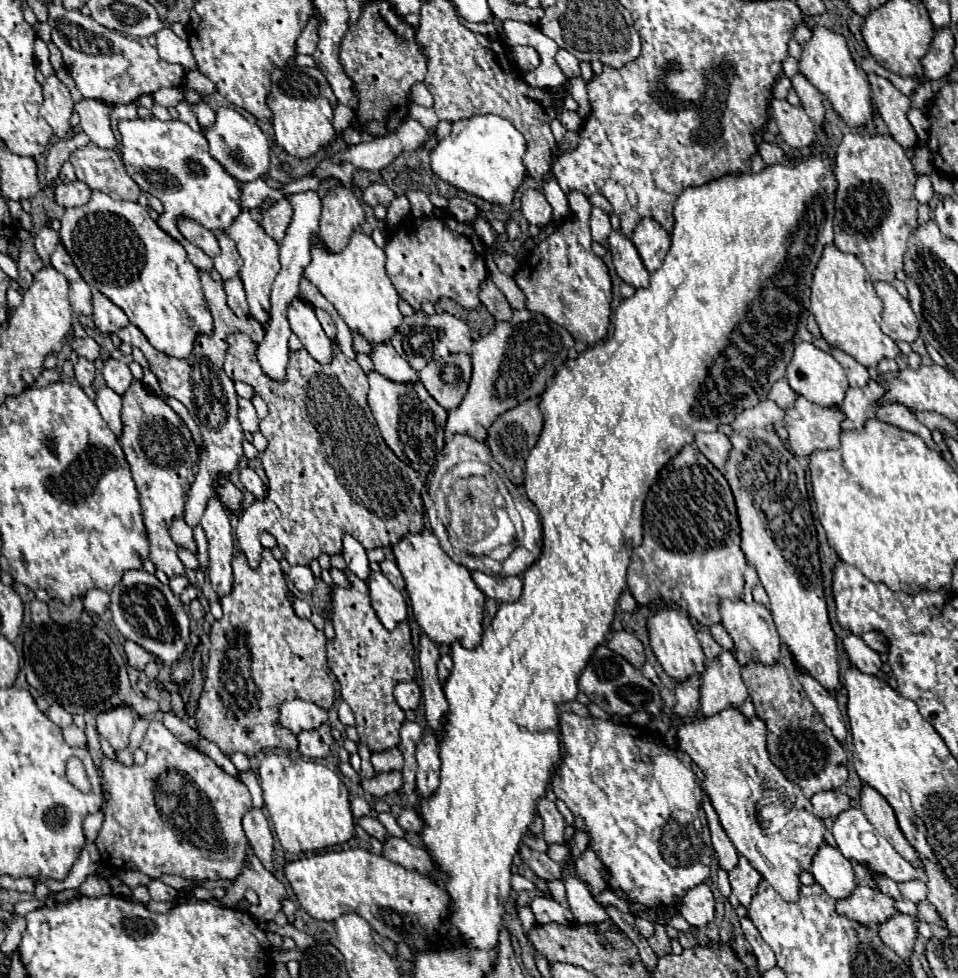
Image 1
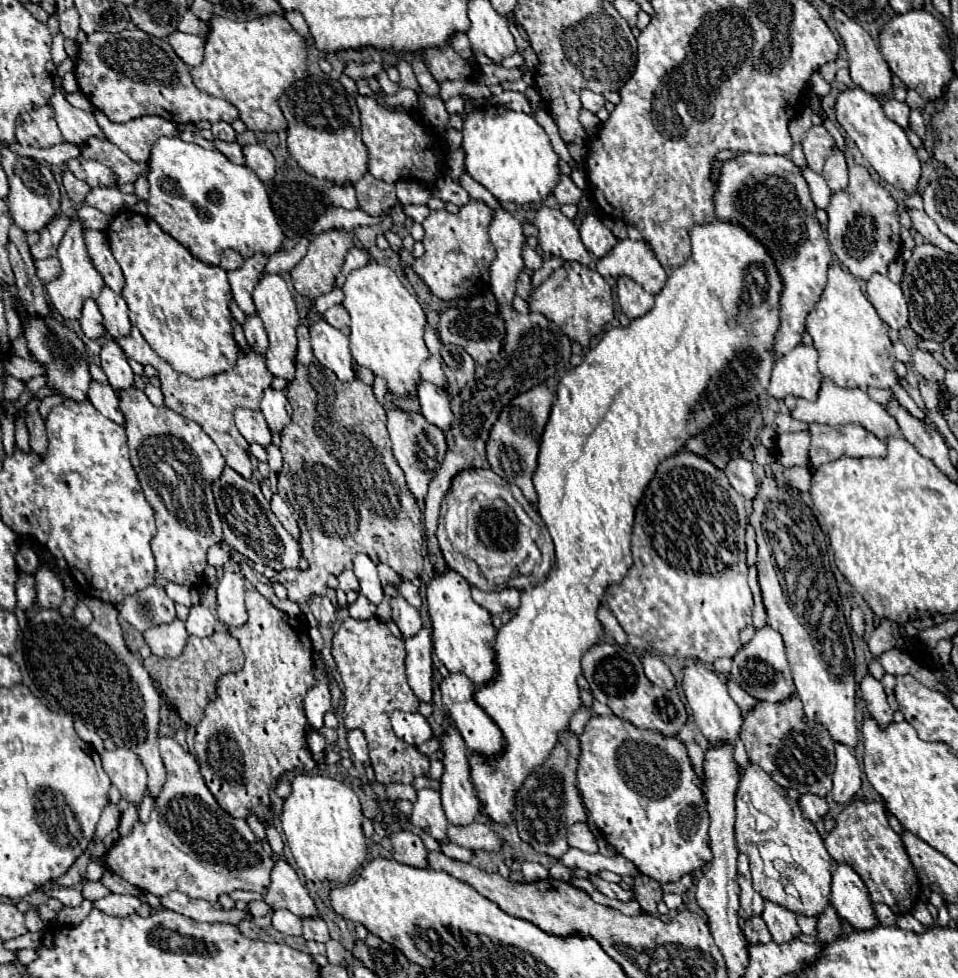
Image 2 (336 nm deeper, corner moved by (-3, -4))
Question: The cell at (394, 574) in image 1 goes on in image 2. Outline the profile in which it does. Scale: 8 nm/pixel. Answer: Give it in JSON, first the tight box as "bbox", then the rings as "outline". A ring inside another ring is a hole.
{"bbox":[397,580,421,610],"outline":[[[403,580],[403,582],[397,586],[397,590],[401,592],[401,596],[403,596],[403,598],[413,606],[413,608],[421,610],[421,596],[419,596],[419,588],[417,588],[413,582]]]}

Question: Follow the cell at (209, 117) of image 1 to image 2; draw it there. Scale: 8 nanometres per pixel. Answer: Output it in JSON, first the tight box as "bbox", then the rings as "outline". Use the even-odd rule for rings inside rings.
{"bbox":[215,140,245,164],"outline":[[[217,140],[215,144],[217,144],[219,152],[225,154],[233,164],[245,164],[243,150],[241,150],[241,146],[239,146],[237,142],[231,142],[231,144],[229,144],[229,142],[221,142],[221,140]]]}

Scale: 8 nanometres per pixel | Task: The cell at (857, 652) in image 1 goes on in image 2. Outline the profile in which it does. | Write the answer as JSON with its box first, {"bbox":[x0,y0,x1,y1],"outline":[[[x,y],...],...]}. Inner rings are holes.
{"bbox":[861,674,893,730],"outline":[[[867,674],[861,682],[861,692],[863,692],[863,700],[867,704],[871,718],[877,722],[881,730],[885,730],[893,722],[893,712],[887,704],[887,696],[883,692],[881,682],[875,680],[871,674]]]}

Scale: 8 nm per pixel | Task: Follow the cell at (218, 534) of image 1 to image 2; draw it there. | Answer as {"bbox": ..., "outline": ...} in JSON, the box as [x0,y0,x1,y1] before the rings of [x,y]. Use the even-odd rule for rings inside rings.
{"bbox":[217,572,247,628],"outline":[[[225,572],[217,586],[217,616],[229,628],[241,628],[247,620],[243,604],[245,586],[239,572]]]}

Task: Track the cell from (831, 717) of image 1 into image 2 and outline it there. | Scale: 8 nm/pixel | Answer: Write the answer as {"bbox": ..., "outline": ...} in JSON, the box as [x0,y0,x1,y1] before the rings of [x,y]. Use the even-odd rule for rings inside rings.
{"bbox":[831,744,861,804],"outline":[[[835,744],[835,758],[837,766],[833,772],[831,798],[837,804],[847,804],[861,788],[861,768],[853,752],[843,744]]]}

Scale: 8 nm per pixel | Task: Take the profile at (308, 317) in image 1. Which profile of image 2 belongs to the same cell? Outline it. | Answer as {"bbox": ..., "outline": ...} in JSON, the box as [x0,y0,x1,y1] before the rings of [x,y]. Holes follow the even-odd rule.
{"bbox":[309,320,355,382],"outline":[[[325,320],[315,322],[309,326],[311,330],[311,346],[315,352],[315,358],[329,370],[337,374],[341,382],[349,382],[355,378],[353,372],[353,358],[349,352],[349,338],[341,334],[337,328],[327,324]]]}

